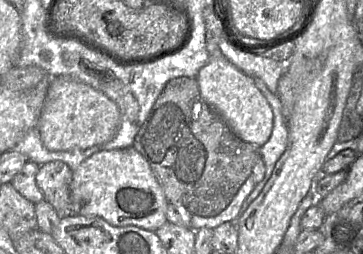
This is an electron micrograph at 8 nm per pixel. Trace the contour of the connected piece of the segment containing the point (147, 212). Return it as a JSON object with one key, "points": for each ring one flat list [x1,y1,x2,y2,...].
{"points":[[133,147,102,150,72,171,70,197,79,214,98,216,113,226,134,225,155,232,167,221,168,200,149,163]]}

